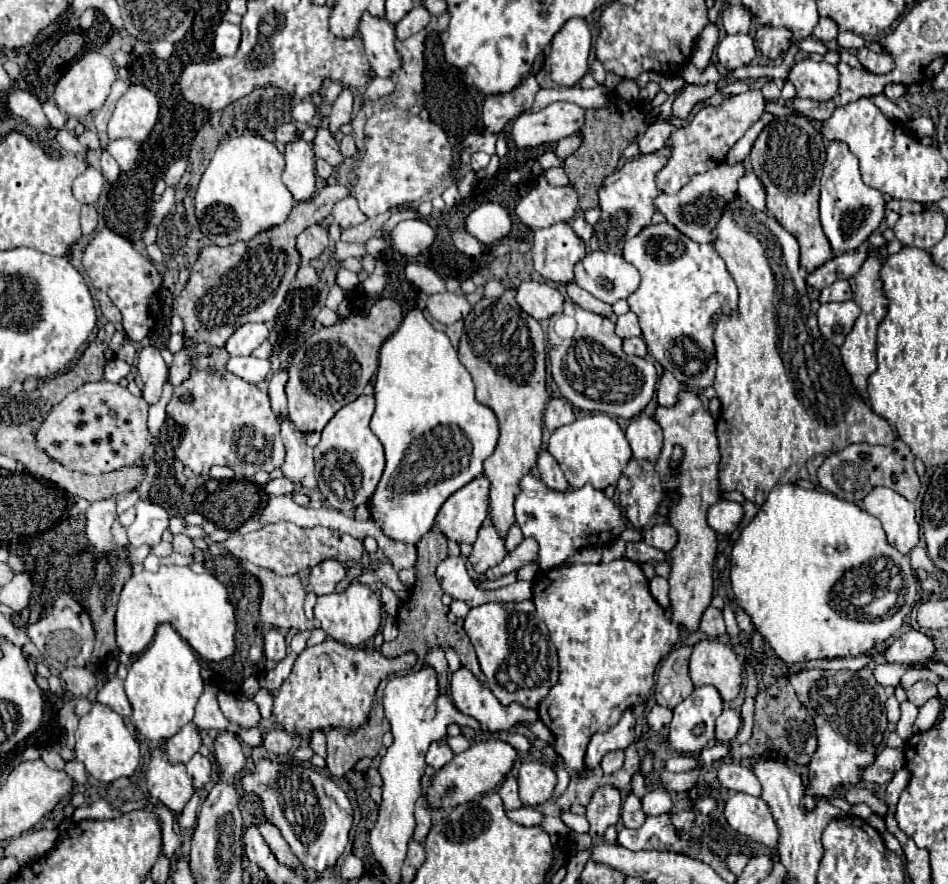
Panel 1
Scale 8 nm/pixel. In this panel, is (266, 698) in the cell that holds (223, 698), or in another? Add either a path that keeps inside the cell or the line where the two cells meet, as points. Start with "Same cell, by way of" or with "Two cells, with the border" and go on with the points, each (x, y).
Two cells, with the border (240, 697), (241, 700), (253, 701), (258, 706), (261, 718)

